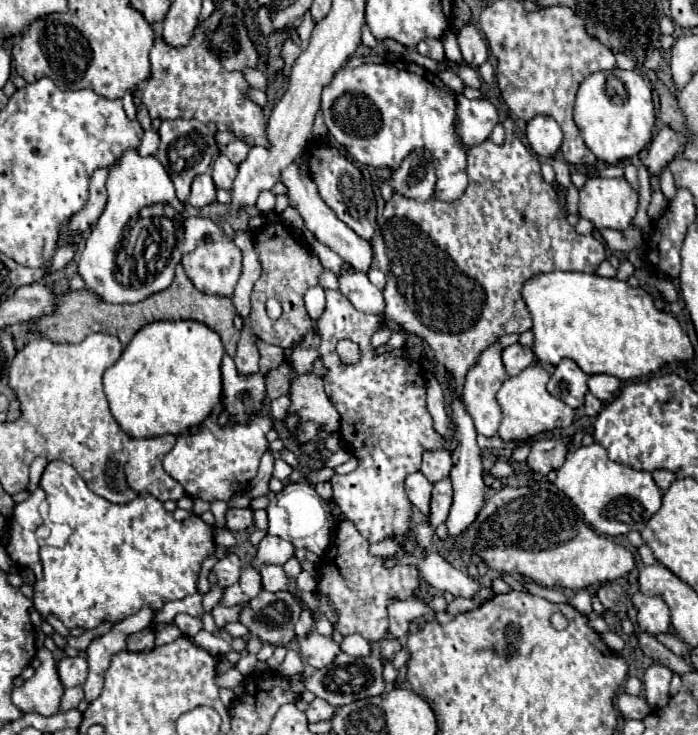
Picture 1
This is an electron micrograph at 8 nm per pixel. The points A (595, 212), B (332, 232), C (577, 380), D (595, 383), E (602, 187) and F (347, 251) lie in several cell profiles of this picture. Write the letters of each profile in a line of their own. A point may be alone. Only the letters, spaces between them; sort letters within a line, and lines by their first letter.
A E
B F
C
D

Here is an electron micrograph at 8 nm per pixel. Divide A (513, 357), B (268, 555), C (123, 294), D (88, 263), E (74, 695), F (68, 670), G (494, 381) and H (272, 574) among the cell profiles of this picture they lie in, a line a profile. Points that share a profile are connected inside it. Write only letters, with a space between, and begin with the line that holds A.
A
B
C D
E
F
G
H

